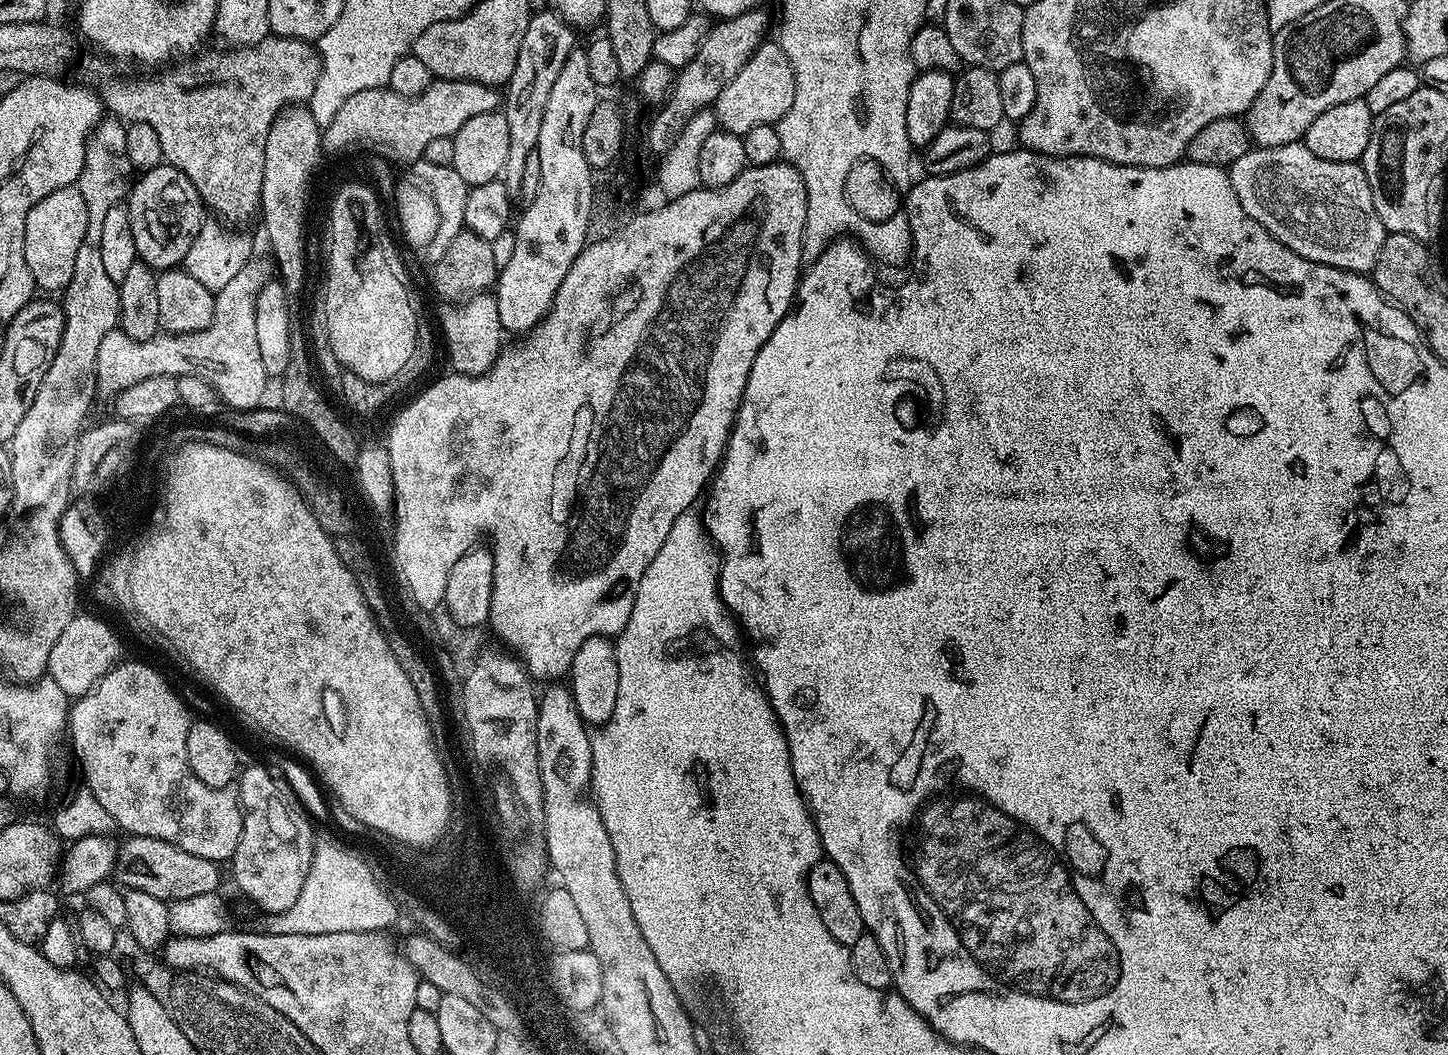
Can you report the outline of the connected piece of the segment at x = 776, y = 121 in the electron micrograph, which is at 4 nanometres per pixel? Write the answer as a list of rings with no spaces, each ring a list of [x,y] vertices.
[[[765,42],[756,49],[756,53],[734,74],[732,81],[720,91],[714,111],[716,123],[723,131],[736,136],[744,136],[750,126],[759,124],[779,125],[784,119],[786,110],[794,102],[794,70],[781,50],[779,43]]]

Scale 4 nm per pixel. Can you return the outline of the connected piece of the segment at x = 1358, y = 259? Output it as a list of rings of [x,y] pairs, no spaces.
[[[1297,142],[1273,148],[1254,146],[1230,165],[1230,175],[1242,210],[1294,254],[1347,272],[1368,274],[1375,269],[1386,233],[1359,163],[1326,162]]]

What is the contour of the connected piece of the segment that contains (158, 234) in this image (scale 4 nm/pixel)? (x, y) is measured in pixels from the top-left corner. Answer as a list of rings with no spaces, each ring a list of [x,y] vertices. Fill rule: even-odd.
[[[165,162],[143,173],[131,185],[126,203],[137,257],[154,270],[172,270],[183,265],[194,238],[198,238],[198,230],[206,222],[206,209],[198,190],[194,190],[194,182]]]

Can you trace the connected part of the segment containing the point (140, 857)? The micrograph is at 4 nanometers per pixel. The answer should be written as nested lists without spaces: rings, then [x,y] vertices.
[[[128,836],[125,841],[125,844],[119,845],[118,863],[114,873],[115,879],[125,889],[146,890],[146,894],[165,902],[198,898],[198,894],[213,894],[217,891],[221,868],[217,861],[198,858],[198,854],[186,854],[186,850],[158,838]]]

